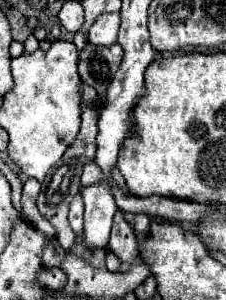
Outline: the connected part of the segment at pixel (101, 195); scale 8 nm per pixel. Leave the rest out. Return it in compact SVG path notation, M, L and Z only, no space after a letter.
M104 180L102 184L86 186L80 194L84 200L84 250L94 252L96 248L106 248L112 218L118 208L110 194L110 182Z

